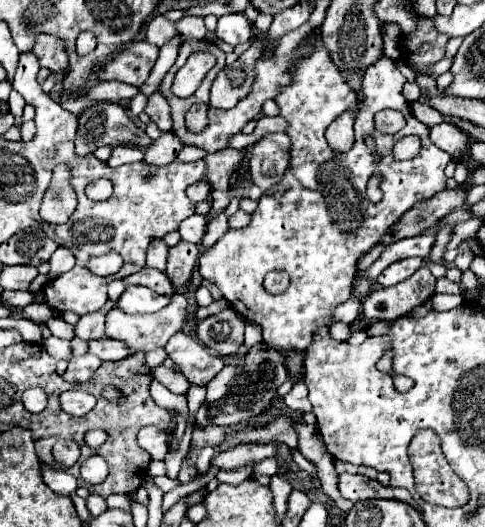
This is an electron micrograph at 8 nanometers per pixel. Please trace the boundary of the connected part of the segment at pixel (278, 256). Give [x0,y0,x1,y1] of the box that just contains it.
[198,28,450,352]

